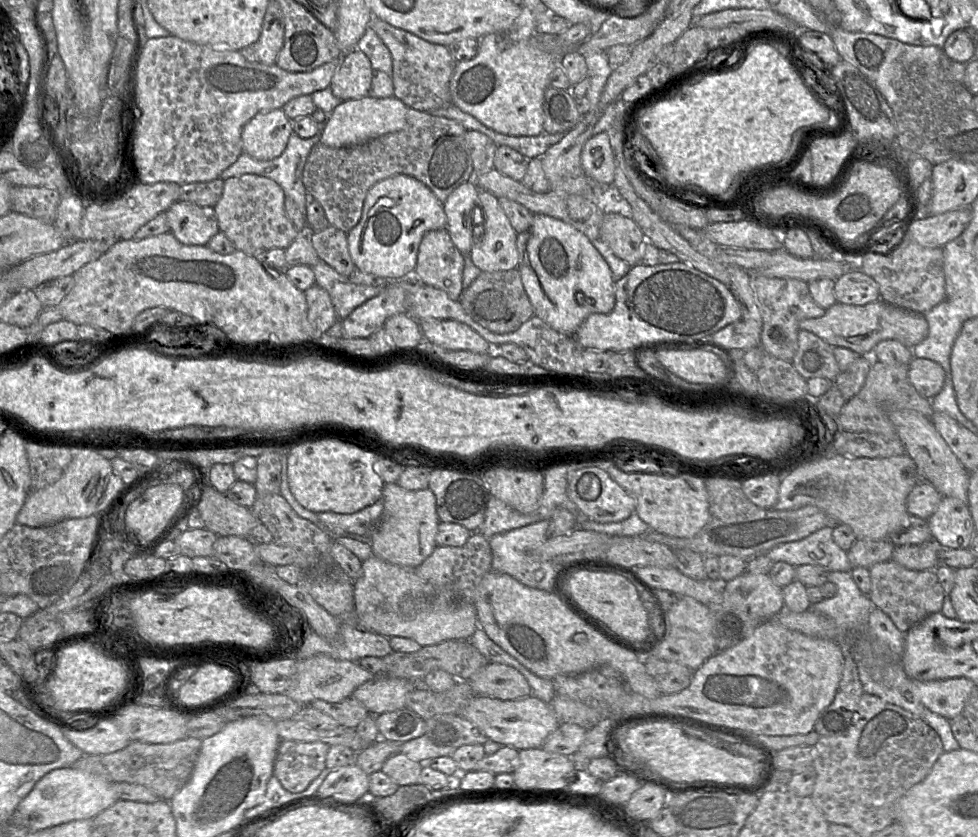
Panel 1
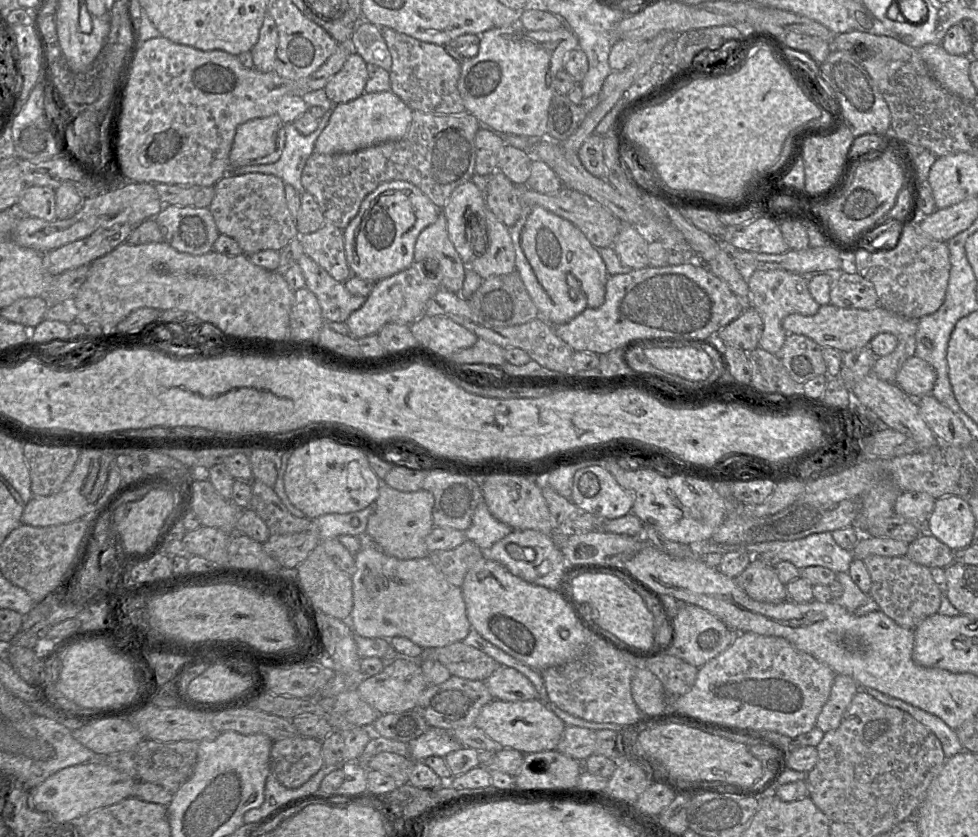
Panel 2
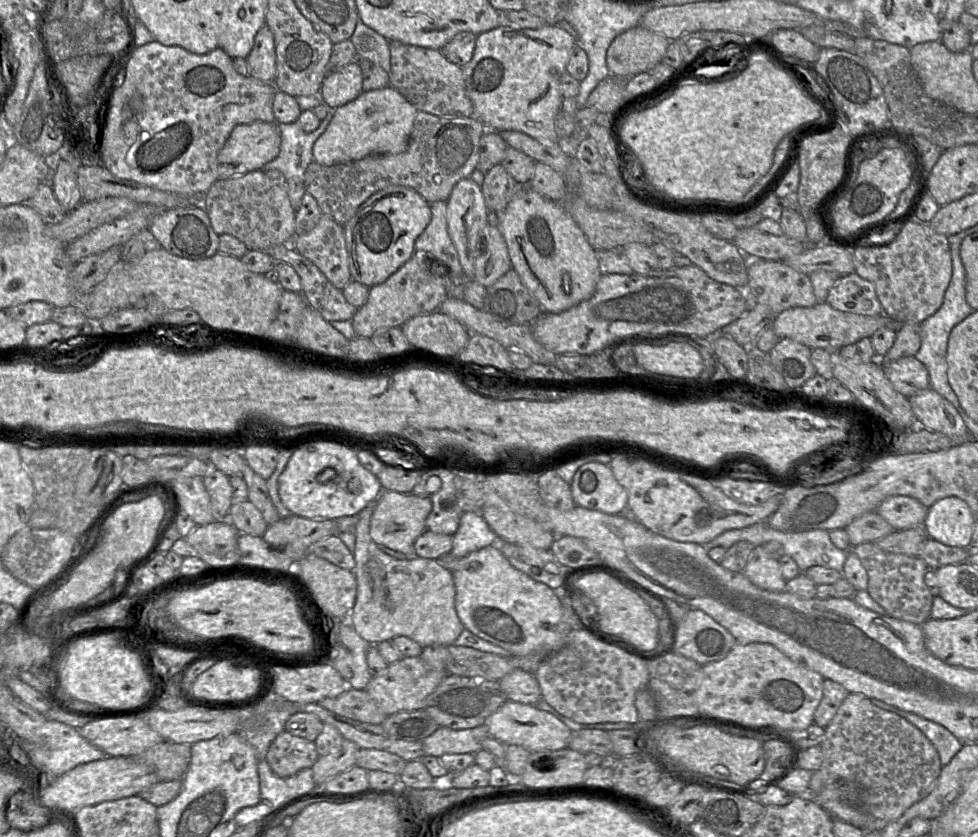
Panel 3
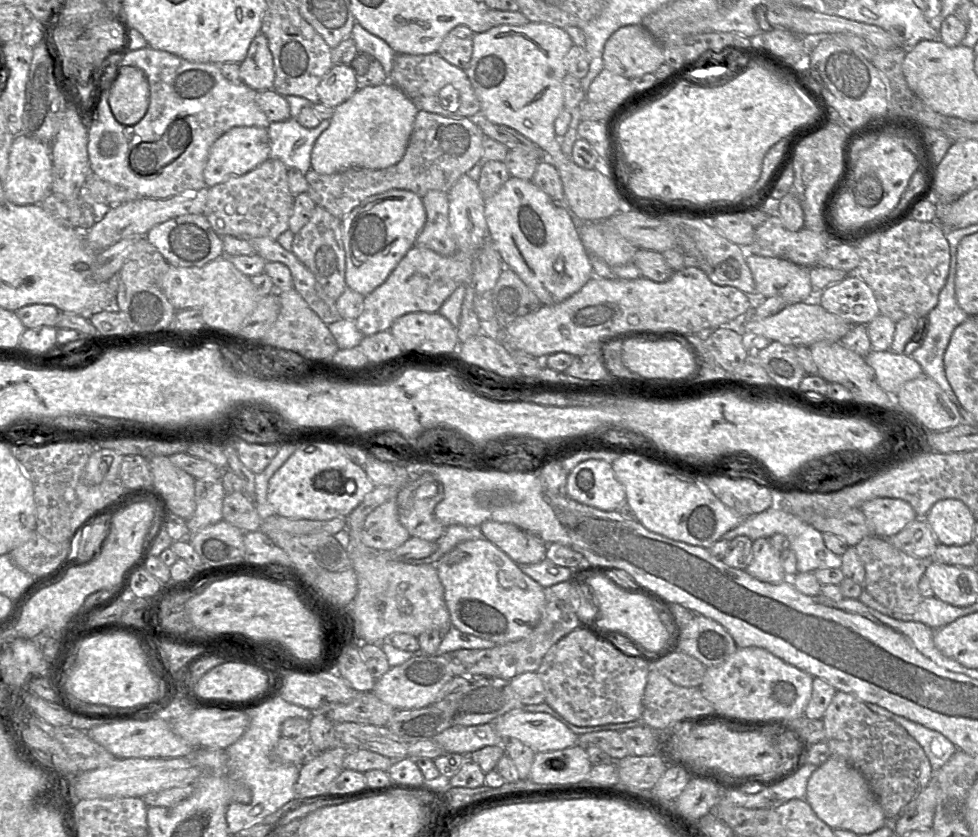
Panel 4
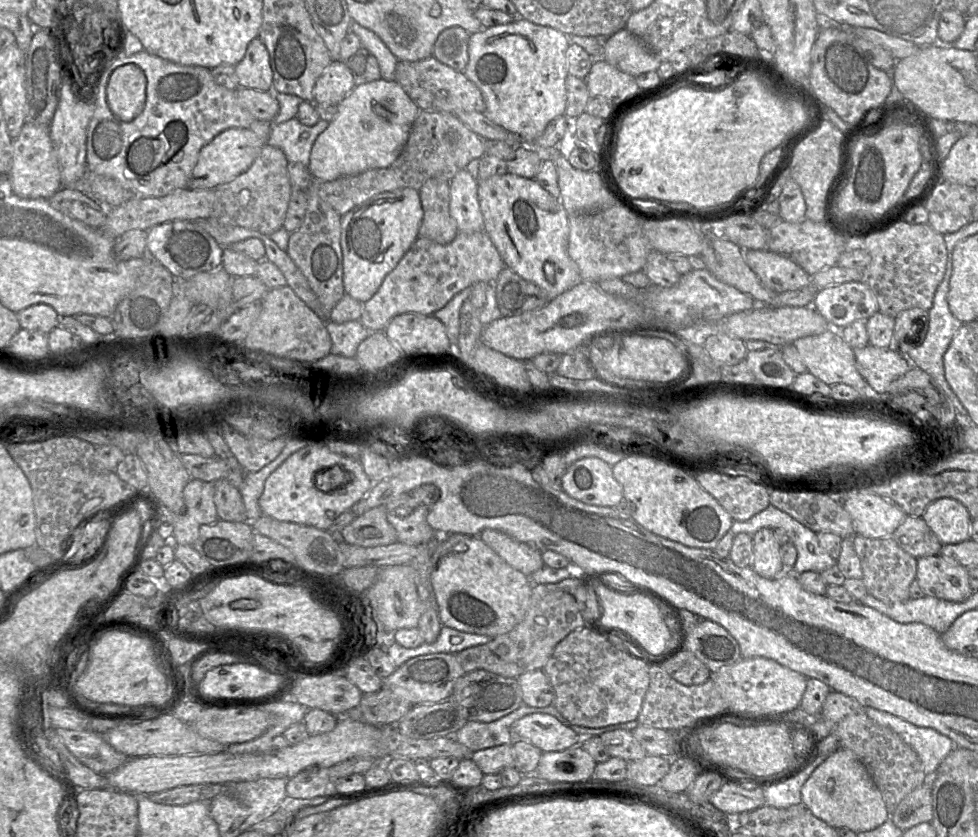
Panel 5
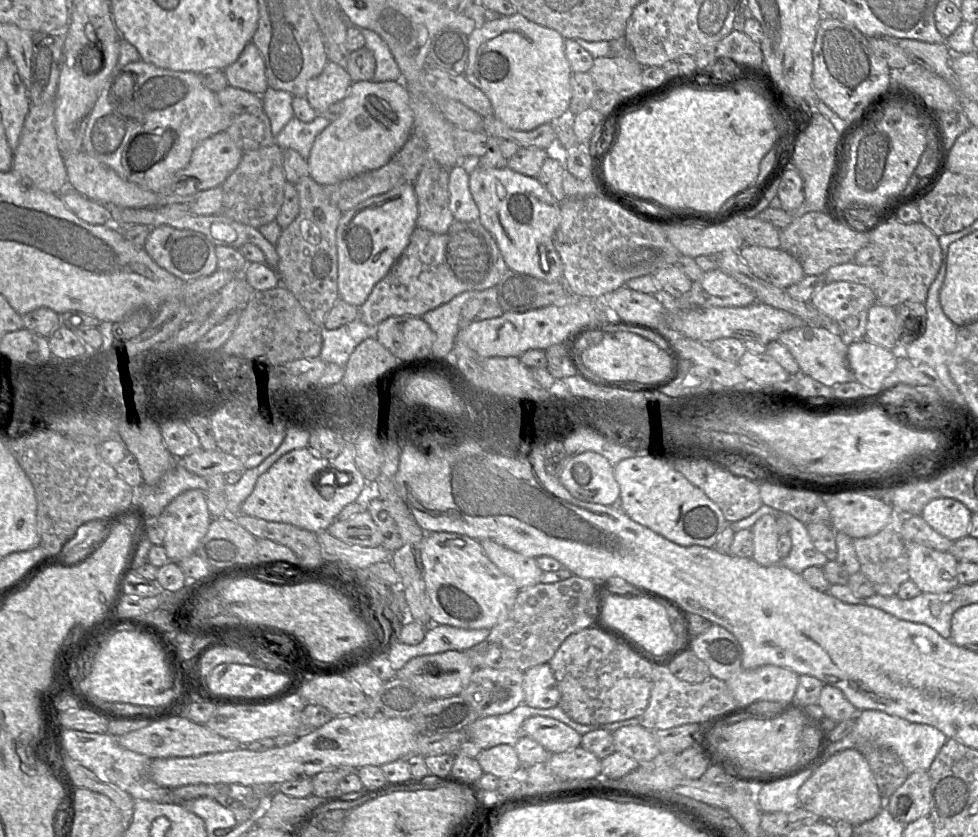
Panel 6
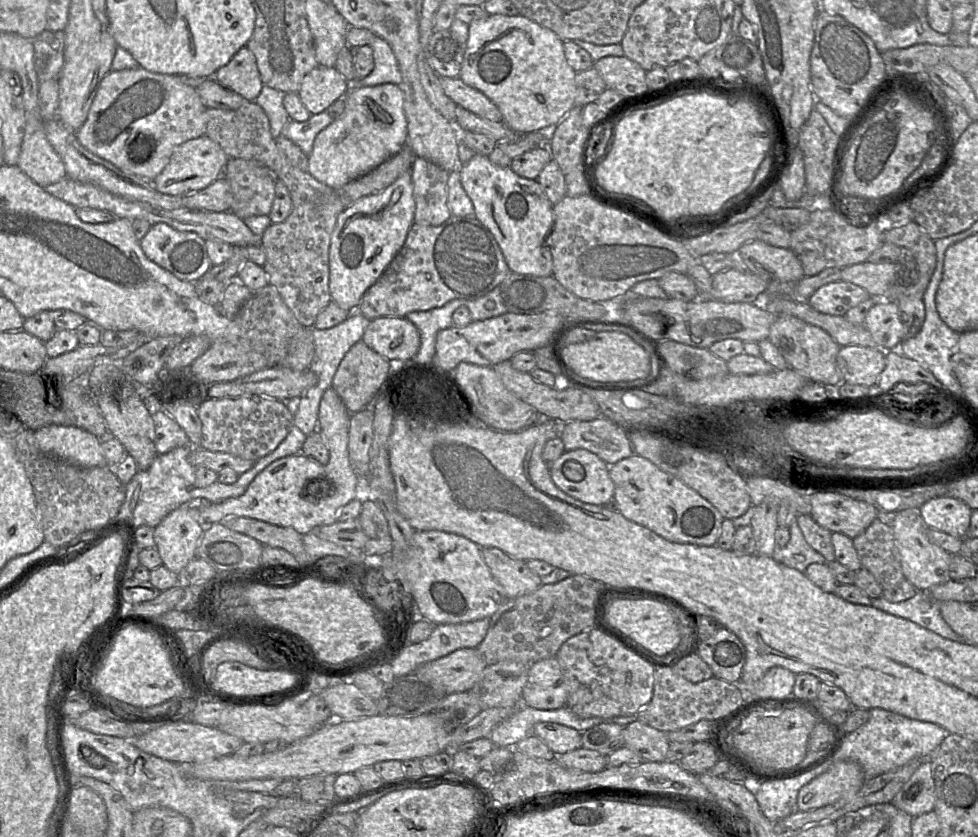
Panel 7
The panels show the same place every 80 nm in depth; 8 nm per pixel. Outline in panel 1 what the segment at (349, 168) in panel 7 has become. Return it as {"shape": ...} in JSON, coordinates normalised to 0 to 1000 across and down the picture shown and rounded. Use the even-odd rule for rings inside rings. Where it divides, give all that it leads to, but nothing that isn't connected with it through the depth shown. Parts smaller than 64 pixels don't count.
{"shape":[[[373,115],[348,123],[329,148],[327,170],[335,176],[350,177],[374,171],[388,162],[412,154],[415,149],[417,128],[404,115],[384,117]]]}

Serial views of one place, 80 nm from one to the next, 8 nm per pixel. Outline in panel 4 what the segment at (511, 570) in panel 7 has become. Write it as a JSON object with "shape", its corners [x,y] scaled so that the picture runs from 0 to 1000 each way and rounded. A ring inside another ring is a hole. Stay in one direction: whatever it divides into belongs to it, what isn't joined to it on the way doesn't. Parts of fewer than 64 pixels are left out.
{"shape":[[[499,621],[490,630],[496,644],[506,650],[530,675],[558,668],[559,650],[549,639],[526,626]]]}

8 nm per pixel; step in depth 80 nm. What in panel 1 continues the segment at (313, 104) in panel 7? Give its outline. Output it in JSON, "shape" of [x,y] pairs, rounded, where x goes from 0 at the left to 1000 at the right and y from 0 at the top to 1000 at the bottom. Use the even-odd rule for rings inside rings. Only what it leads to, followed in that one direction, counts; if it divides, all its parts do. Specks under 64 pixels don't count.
{"shape":[[[365,57],[351,65],[336,105],[350,121],[378,112],[382,82],[377,69]]]}

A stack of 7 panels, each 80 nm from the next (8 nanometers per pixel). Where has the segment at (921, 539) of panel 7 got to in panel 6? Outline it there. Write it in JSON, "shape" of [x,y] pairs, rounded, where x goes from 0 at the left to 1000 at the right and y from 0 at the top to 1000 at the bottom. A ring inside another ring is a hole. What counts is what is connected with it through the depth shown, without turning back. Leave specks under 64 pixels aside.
{"shape":[[[926,648],[925,654],[929,667],[929,691],[942,707],[967,708],[982,699],[980,669],[971,659],[936,648]]]}

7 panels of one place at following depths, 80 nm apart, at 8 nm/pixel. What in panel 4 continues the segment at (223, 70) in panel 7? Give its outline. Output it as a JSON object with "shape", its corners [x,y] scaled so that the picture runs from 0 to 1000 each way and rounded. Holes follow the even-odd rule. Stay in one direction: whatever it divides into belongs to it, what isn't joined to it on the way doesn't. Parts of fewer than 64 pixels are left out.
{"shape":[[[269,39],[258,48],[252,69],[244,76],[246,98],[262,109],[279,106],[281,84],[274,48]]]}

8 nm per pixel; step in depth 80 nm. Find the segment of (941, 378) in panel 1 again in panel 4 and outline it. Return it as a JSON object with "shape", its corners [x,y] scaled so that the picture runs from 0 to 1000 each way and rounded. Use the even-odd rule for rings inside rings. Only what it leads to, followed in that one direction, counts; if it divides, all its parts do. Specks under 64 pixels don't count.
{"shape":[[[890,418],[883,430],[893,441],[900,464],[911,472],[915,472],[927,455],[944,447],[941,435],[930,424],[911,418]]]}

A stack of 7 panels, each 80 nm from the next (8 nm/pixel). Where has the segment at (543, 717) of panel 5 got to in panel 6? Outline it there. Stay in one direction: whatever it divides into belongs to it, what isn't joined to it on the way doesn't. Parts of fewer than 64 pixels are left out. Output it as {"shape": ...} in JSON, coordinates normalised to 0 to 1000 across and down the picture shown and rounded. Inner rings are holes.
{"shape":[[[544,855],[534,866],[535,877],[553,889],[562,901],[575,900],[594,889],[594,881],[583,867],[561,857]]]}

